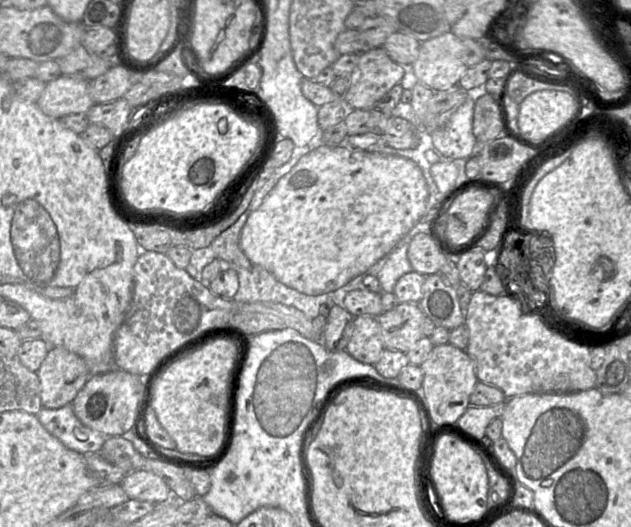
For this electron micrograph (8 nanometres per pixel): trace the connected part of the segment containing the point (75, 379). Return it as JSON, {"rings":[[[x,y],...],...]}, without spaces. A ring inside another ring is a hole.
{"rings":[[[50,347],[36,373],[41,385],[42,405],[50,409],[72,404],[72,401],[90,377],[90,371],[85,360],[63,347]]]}

